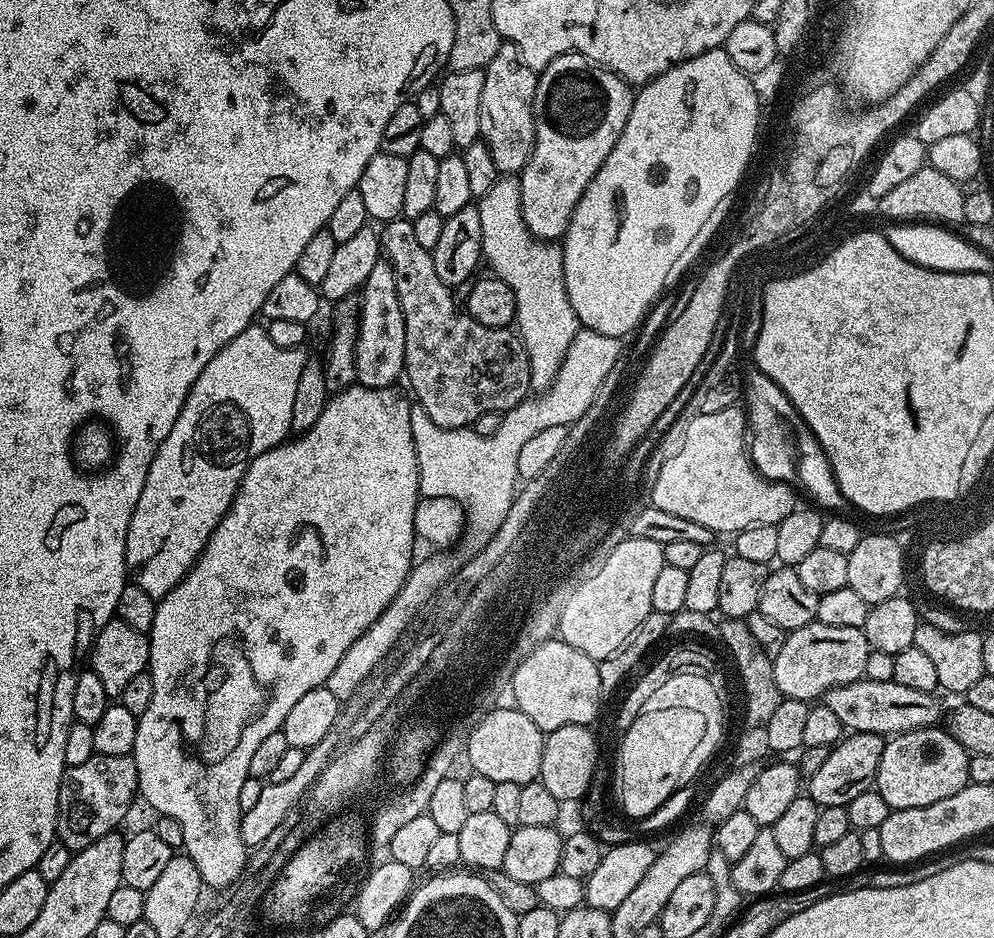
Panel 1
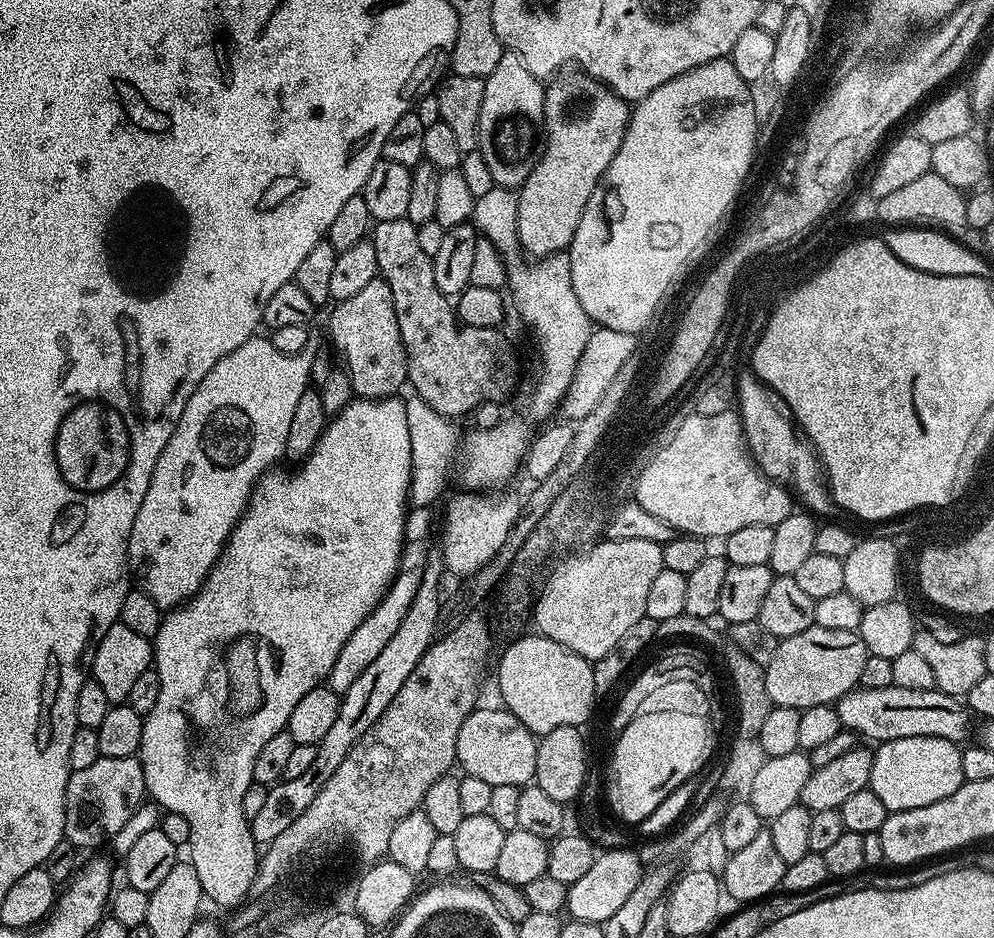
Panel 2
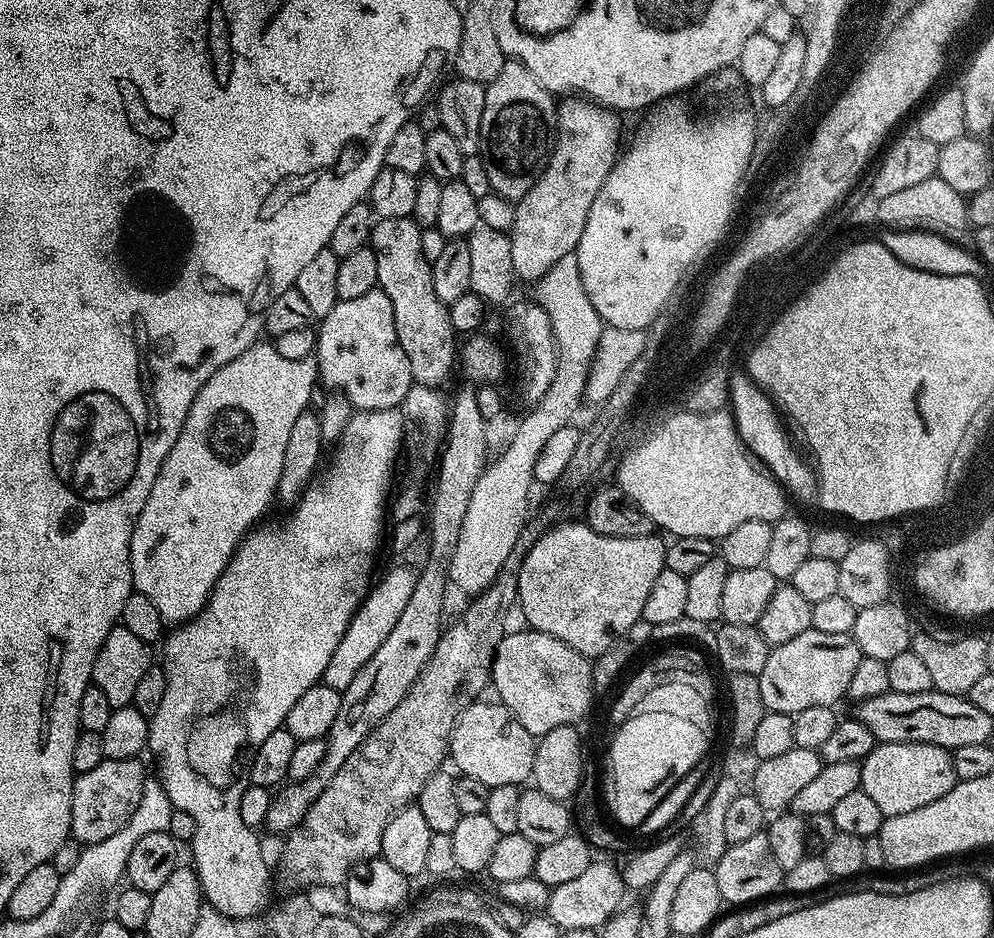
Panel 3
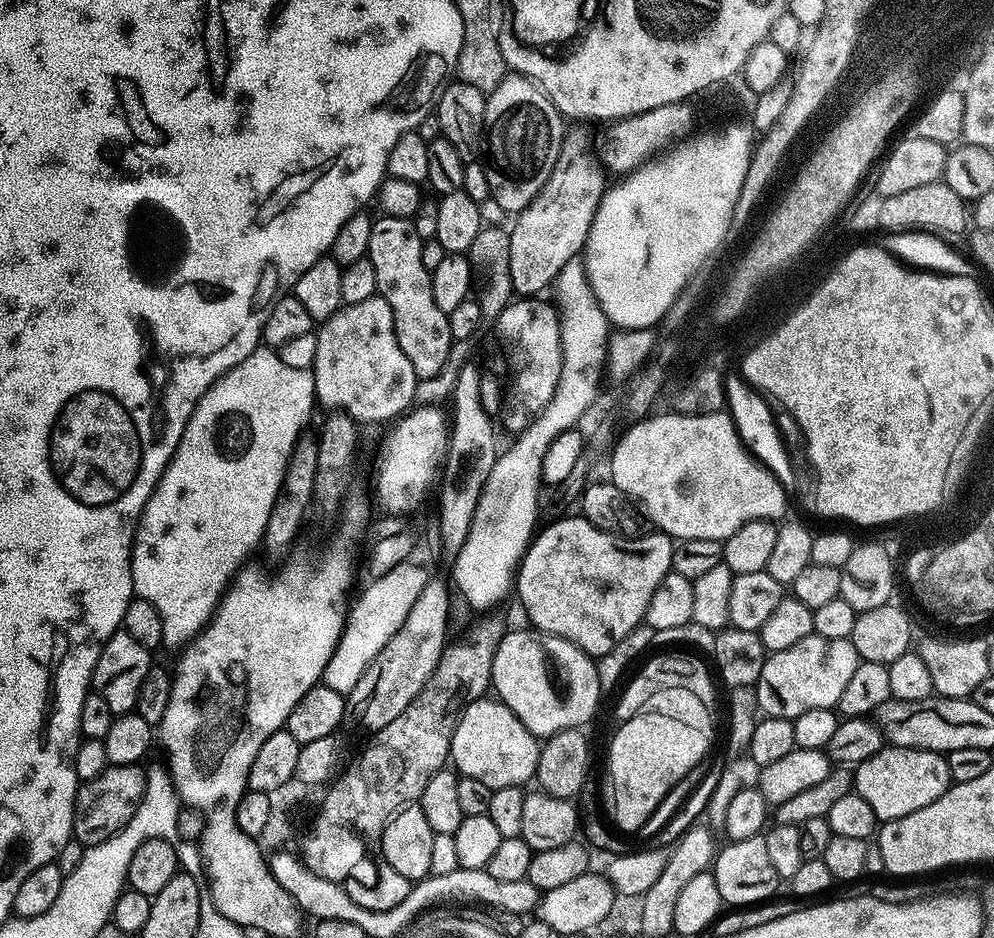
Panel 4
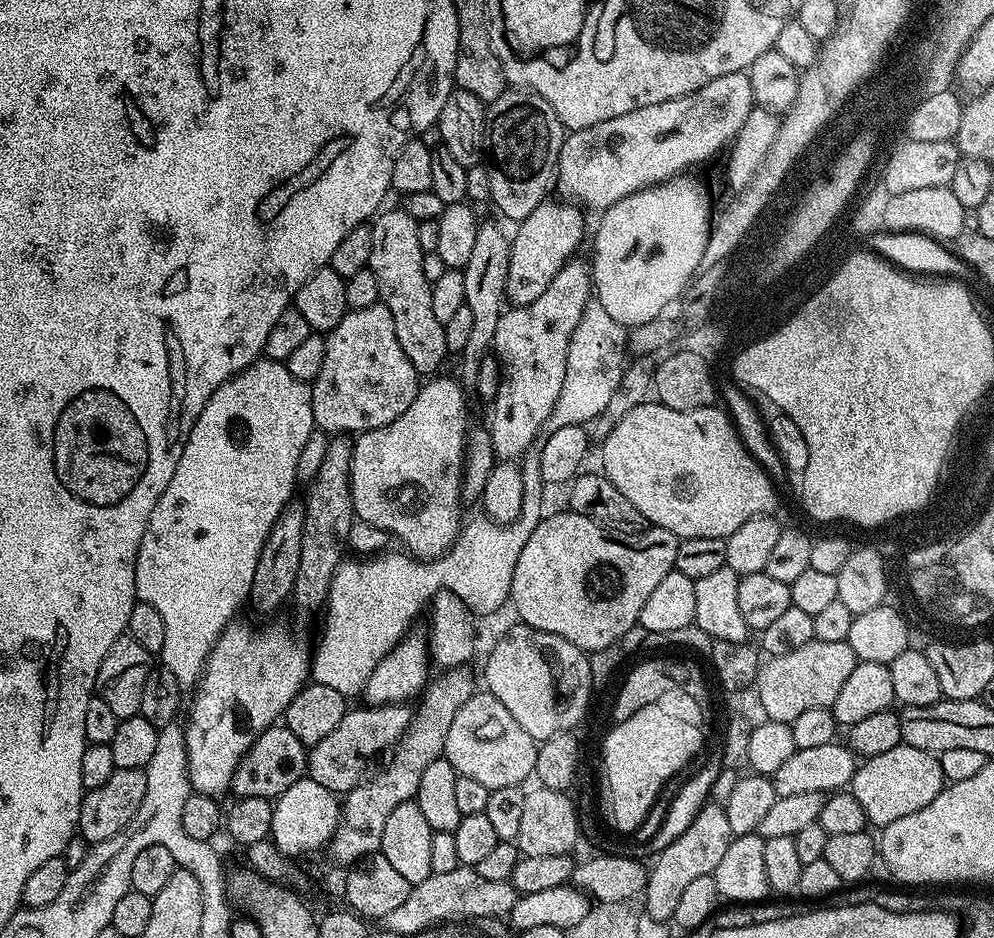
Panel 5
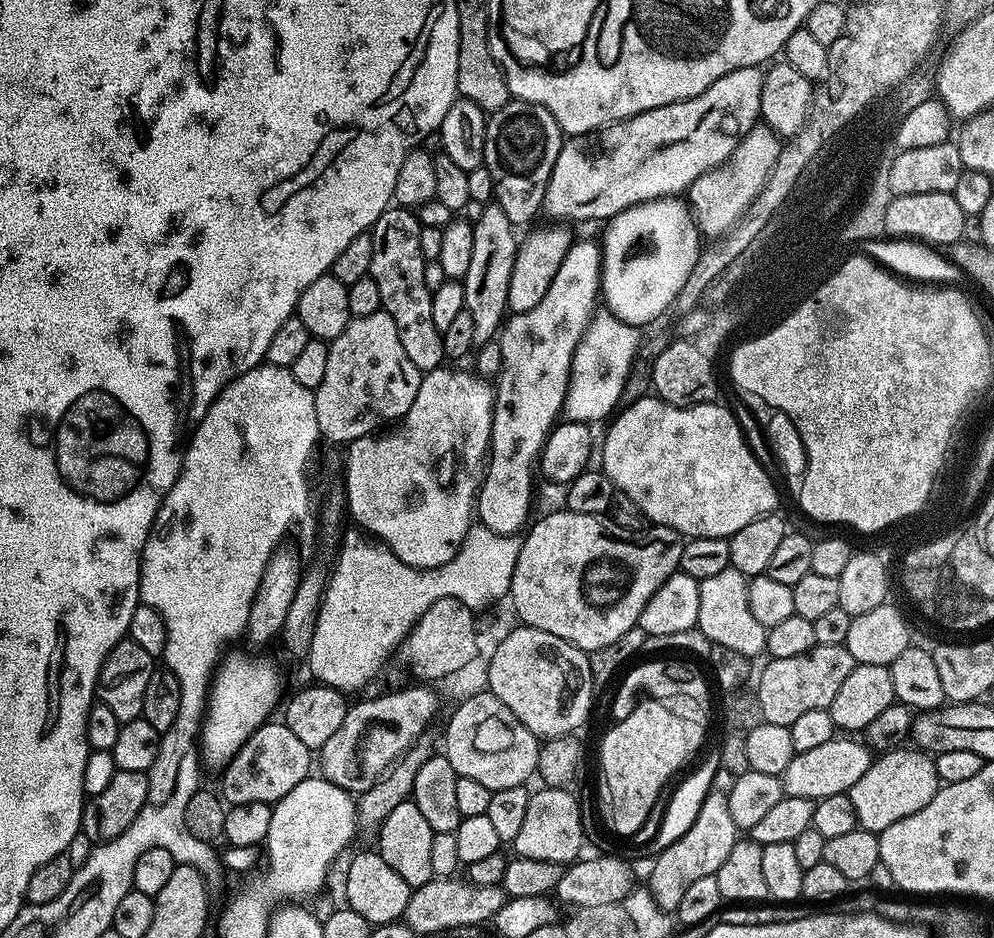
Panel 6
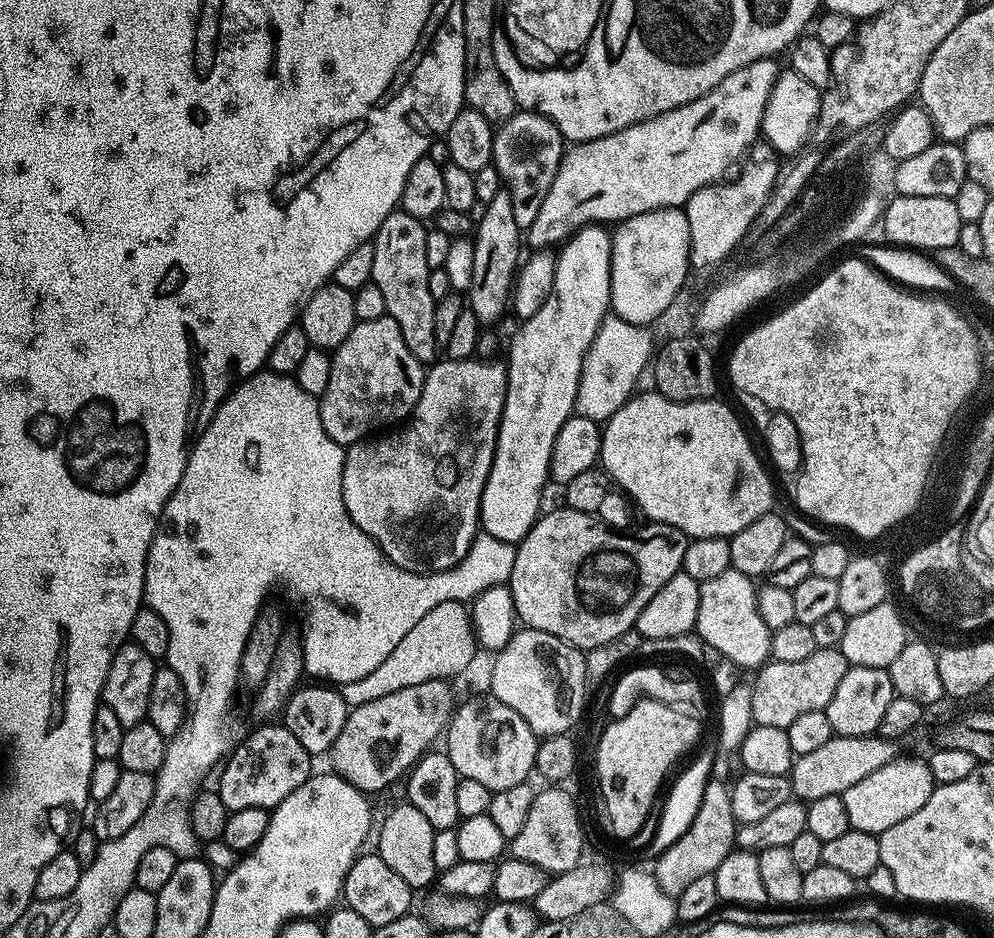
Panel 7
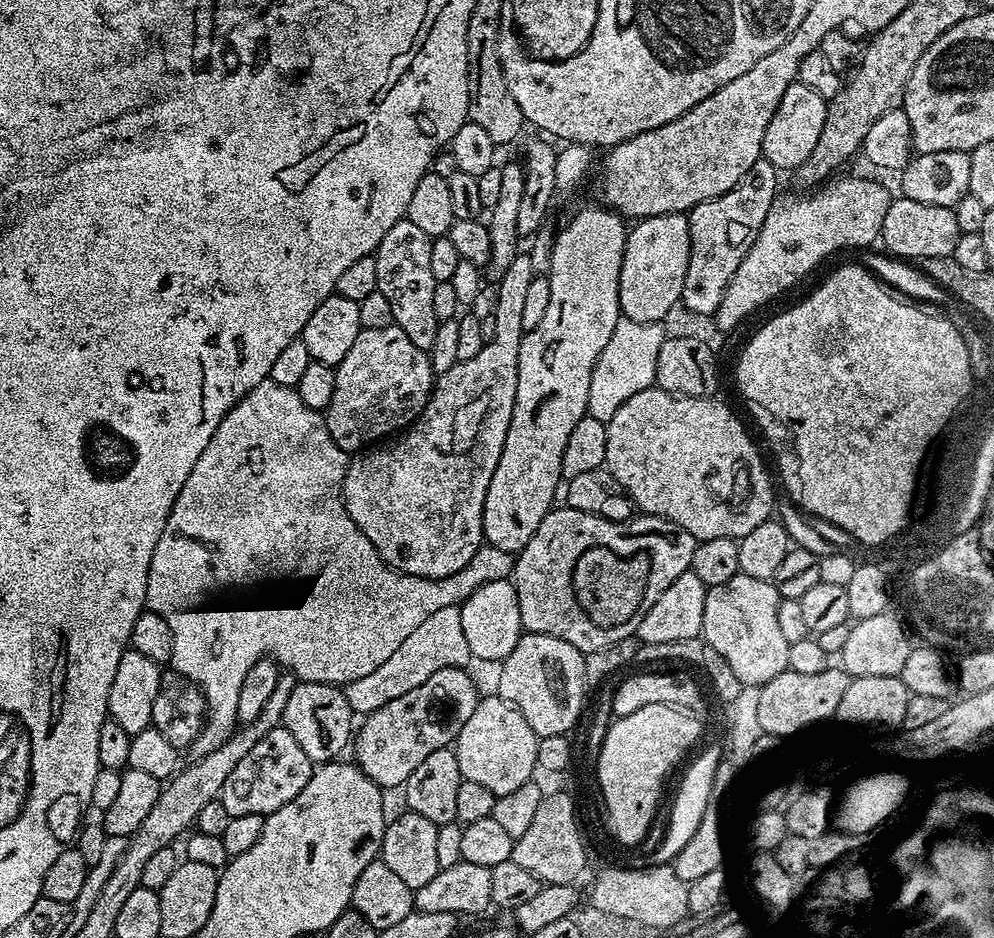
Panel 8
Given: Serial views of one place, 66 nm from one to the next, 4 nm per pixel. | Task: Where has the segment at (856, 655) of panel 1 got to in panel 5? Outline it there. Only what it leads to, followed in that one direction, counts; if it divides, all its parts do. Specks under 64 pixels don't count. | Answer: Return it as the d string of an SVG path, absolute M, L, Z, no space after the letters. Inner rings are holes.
M811 640L806 646L798 646L798 650L790 650L790 654L767 657L759 665L754 693L760 699L767 719L792 725L794 718L798 718L798 714L803 714L806 710L831 708L834 698L838 698L838 690L842 690L842 685L846 678L850 678L857 662L854 650L847 640Z

